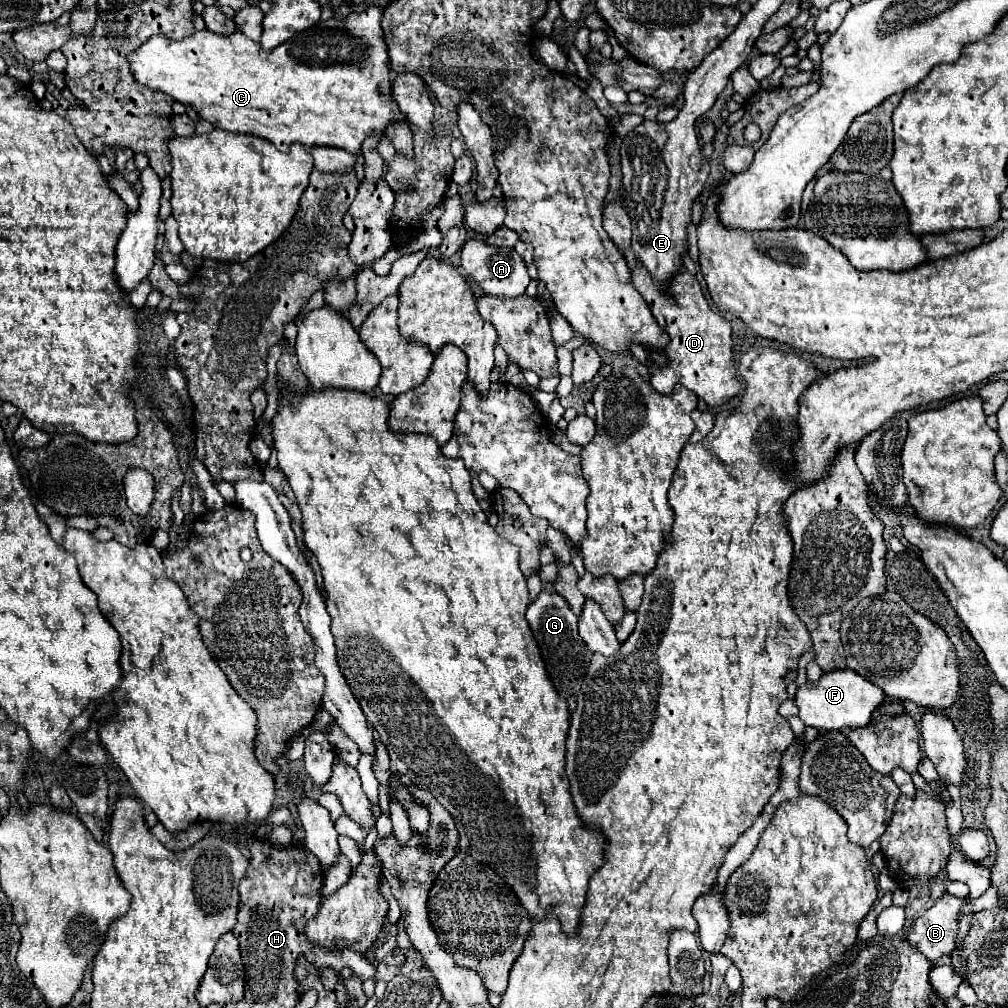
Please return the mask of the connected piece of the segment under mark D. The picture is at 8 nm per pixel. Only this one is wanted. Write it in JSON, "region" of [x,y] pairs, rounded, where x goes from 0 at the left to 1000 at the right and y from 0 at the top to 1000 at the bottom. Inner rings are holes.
{"region":[[[637,263],[627,269],[627,281],[631,289],[641,297],[653,322],[657,322],[657,326],[665,332],[665,340],[659,346],[665,362],[659,366],[645,366],[647,384],[657,392],[665,392],[669,382],[679,382],[694,396],[698,396],[702,404],[714,404],[730,394],[736,382],[732,378],[728,360],[726,324],[712,309],[706,309],[688,273],[685,273],[681,267],[673,271],[673,277],[665,281],[667,297],[657,295],[657,289],[653,289],[653,283],[649,281],[649,277],[645,277],[645,273],[641,273]]]}

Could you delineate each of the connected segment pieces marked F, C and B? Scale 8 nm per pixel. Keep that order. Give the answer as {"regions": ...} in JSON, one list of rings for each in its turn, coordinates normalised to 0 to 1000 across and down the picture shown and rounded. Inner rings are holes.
{"regions":[[[[831,664],[817,668],[810,678],[798,678],[792,682],[788,695],[794,703],[792,711],[812,725],[825,725],[835,721],[847,723],[865,715],[867,705],[877,697],[877,686],[843,664]]],[[[367,5],[359,13],[315,21],[312,27],[292,35],[292,39],[286,39],[272,51],[260,51],[258,43],[240,33],[220,37],[208,31],[194,31],[185,41],[155,35],[149,37],[143,47],[133,51],[127,61],[137,82],[161,90],[173,100],[190,104],[200,118],[212,122],[214,126],[264,136],[280,152],[288,150],[288,144],[300,142],[302,146],[335,146],[355,154],[365,134],[371,132],[381,136],[389,122],[407,124],[389,96],[385,47],[377,19],[379,9]]],[[[937,886],[917,908],[909,912],[903,922],[901,934],[923,953],[940,949],[948,941],[950,910],[958,896],[958,890]]]]}

